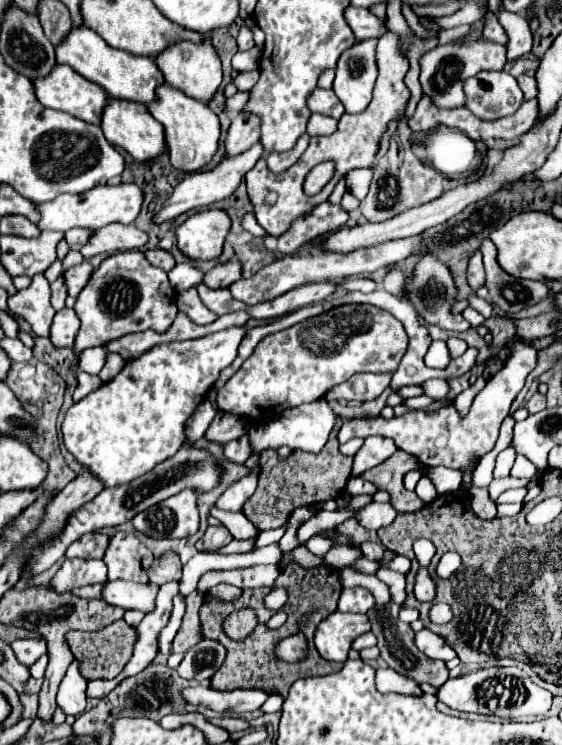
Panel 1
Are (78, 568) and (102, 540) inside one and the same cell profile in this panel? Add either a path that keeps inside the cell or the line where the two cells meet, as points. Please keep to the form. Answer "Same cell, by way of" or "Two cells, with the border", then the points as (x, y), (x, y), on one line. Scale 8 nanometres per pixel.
Two cells, with the border (67, 558), (90, 558), (103, 560)

